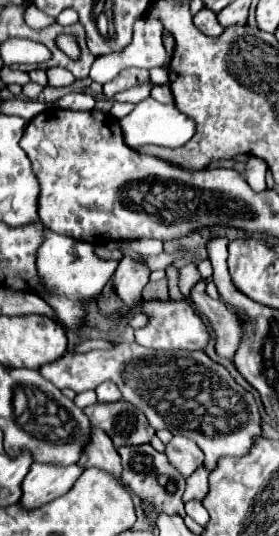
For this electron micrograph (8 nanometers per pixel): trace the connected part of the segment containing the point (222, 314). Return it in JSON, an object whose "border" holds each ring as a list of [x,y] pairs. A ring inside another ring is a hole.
{"border":[[[200,279],[192,291],[190,299],[196,305],[198,313],[206,315],[212,329],[214,329],[214,339],[216,339],[216,351],[222,357],[234,357],[238,349],[238,341],[242,341],[242,325],[238,317],[228,311],[228,307],[222,301],[214,301],[206,295],[206,281]]]}

